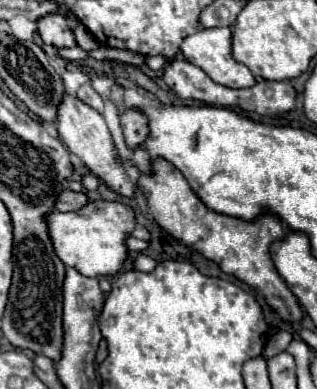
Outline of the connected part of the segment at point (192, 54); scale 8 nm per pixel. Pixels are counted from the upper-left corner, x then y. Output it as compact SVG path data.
M216 27L216 29L200 29L194 35L188 35L182 45L182 55L186 61L194 63L196 67L204 69L204 73L214 81L220 83L224 87L232 87L232 89L242 89L242 87L252 87L254 75L250 73L250 69L238 61L232 59L232 31L230 27Z

